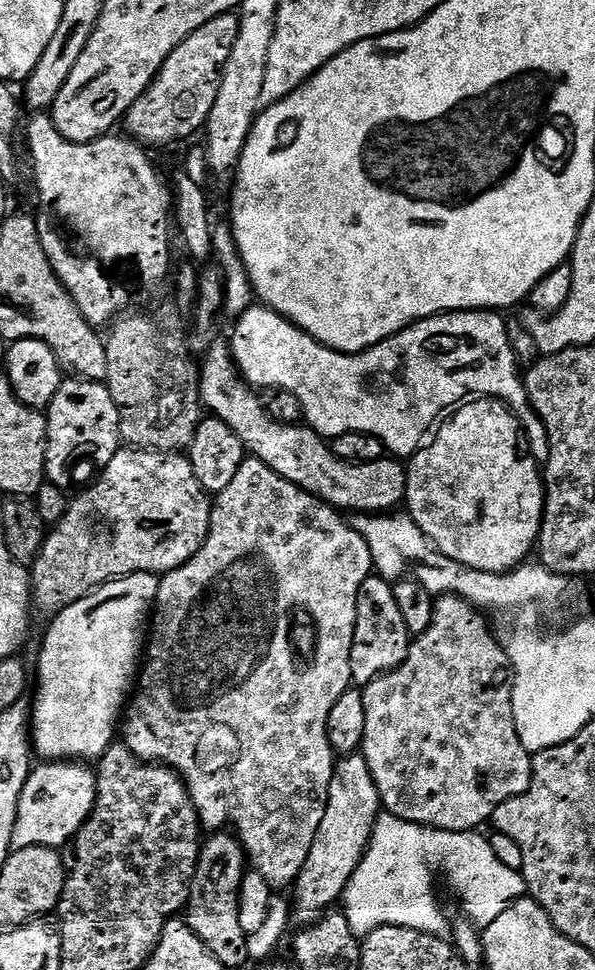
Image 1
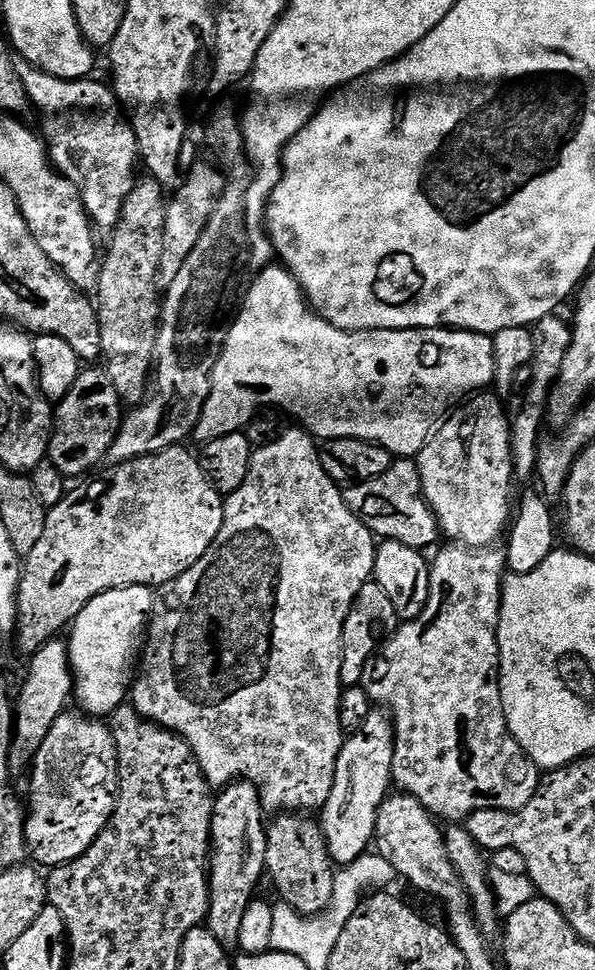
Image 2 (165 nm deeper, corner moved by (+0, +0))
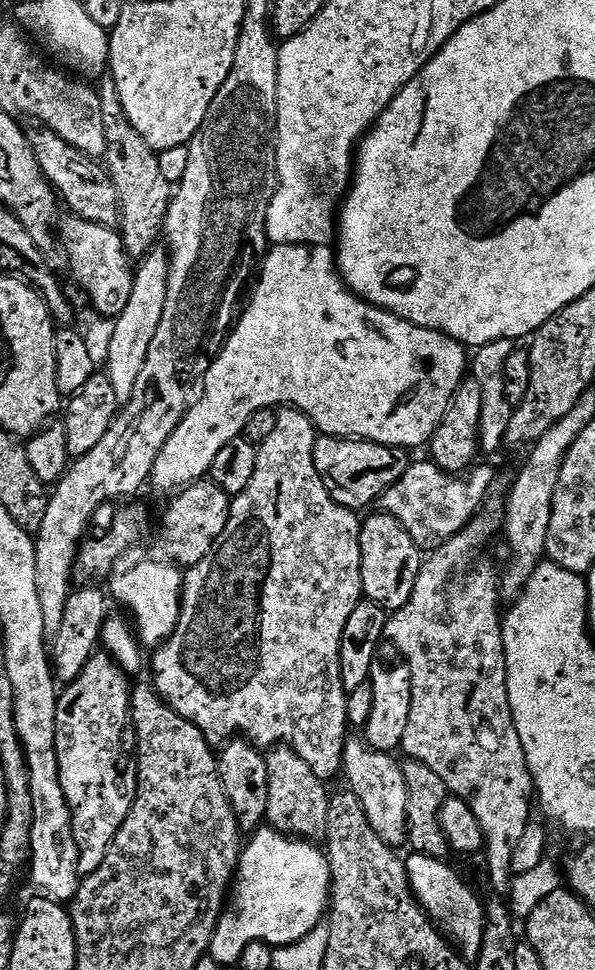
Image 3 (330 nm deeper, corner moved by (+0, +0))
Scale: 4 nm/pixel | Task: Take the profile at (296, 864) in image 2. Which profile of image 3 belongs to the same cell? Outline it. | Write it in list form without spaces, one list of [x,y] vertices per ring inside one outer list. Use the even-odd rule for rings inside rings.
[[[276,745],[265,757],[267,762],[267,823],[283,836],[316,842],[327,837],[331,795],[327,785],[288,745]]]

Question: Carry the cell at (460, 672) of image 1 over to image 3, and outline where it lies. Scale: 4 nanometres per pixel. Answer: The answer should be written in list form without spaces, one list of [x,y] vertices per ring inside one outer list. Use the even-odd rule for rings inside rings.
[[[495,498],[487,501],[486,507],[477,512],[476,517],[465,526],[461,532],[454,534],[450,542],[446,542],[441,548],[435,548],[432,553],[421,563],[418,582],[414,582],[414,594],[406,606],[402,606],[388,617],[388,624],[384,628],[385,637],[404,655],[403,663],[406,665],[412,679],[412,705],[410,706],[410,722],[406,726],[402,752],[405,757],[422,762],[446,782],[449,793],[457,800],[464,800],[470,806],[470,810],[478,818],[478,822],[484,831],[484,843],[486,845],[486,857],[488,864],[494,871],[500,872],[512,863],[512,848],[526,834],[526,826],[533,819],[532,804],[534,808],[534,785],[532,775],[526,762],[526,754],[522,750],[522,742],[518,738],[518,730],[514,726],[514,718],[508,701],[508,671],[504,661],[504,626],[502,623],[502,597],[500,595],[500,582],[498,572],[495,572],[486,561],[480,560],[484,556],[484,547],[497,535],[501,535],[506,519],[506,504],[503,499]]]

